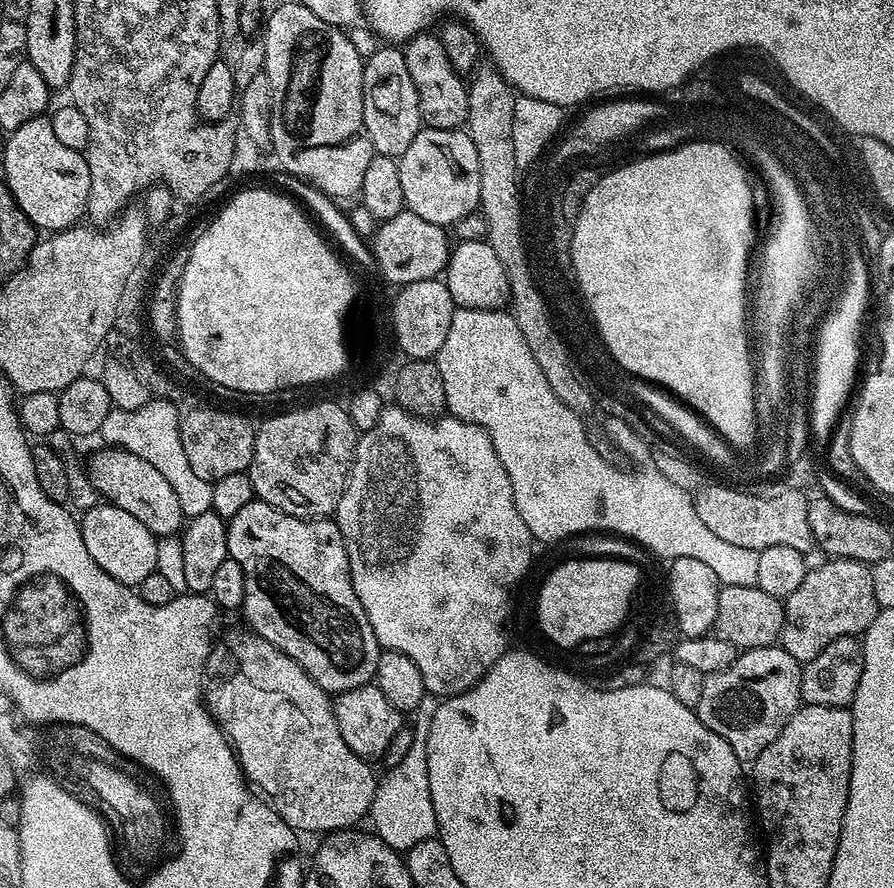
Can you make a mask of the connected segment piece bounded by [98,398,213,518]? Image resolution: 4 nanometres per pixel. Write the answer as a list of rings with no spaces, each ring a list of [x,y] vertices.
[[[149,399],[138,410],[122,410],[113,407],[111,412],[106,414],[106,422],[102,422],[98,436],[105,445],[115,446],[117,448],[125,448],[127,452],[138,454],[138,458],[146,458],[146,462],[150,462],[150,466],[154,466],[154,470],[158,470],[162,474],[162,478],[166,478],[166,482],[170,482],[170,486],[174,486],[174,494],[178,494],[178,502],[182,506],[185,517],[191,518],[196,515],[204,514],[212,511],[212,485],[213,481],[206,478],[198,478],[198,474],[194,474],[194,470],[190,470],[190,461],[186,458],[186,450],[182,450],[182,434],[180,433],[181,413],[177,405],[169,399]]]

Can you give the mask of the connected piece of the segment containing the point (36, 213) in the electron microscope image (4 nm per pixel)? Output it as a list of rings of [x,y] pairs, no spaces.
[[[44,114],[22,122],[16,130],[7,133],[6,139],[2,180],[14,194],[18,206],[22,206],[26,218],[30,218],[37,229],[49,233],[73,227],[85,215],[88,206],[90,166],[87,155],[58,142],[52,121]]]

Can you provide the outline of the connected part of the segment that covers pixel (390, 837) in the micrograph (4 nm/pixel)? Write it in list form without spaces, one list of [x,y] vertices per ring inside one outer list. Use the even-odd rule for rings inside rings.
[[[426,694],[418,702],[414,713],[416,724],[412,728],[410,754],[398,762],[398,766],[387,769],[379,777],[376,793],[372,799],[370,820],[376,823],[375,831],[380,839],[392,848],[407,850],[418,842],[433,839],[437,835],[434,802],[430,798],[430,778],[426,770],[426,738],[430,738],[430,722],[434,722],[434,710],[438,710],[440,700]]]

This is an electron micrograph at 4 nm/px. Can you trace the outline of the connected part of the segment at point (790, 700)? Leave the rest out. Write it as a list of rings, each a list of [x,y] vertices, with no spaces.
[[[782,647],[741,651],[725,672],[705,675],[702,698],[698,698],[694,711],[704,725],[728,743],[738,759],[751,762],[778,738],[782,726],[801,707],[801,671],[801,665]]]

